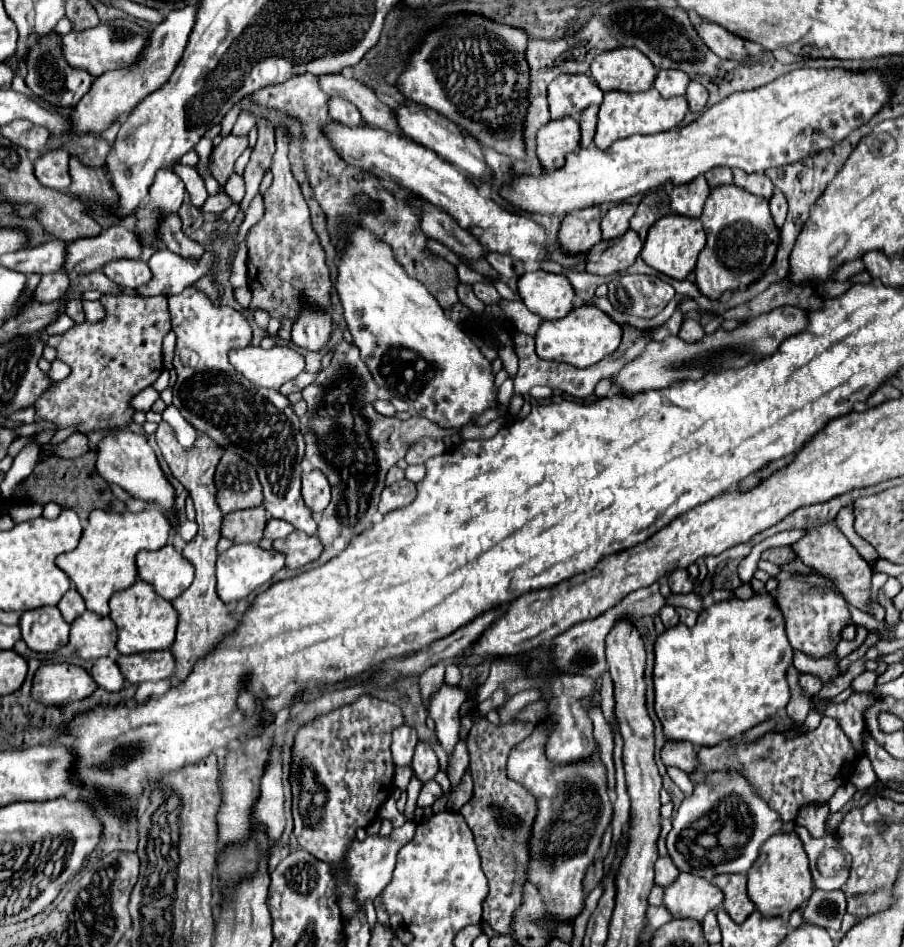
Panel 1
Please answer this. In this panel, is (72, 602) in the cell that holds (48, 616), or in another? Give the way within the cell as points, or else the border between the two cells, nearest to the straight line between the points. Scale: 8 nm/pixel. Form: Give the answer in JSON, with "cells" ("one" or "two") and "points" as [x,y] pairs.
{"cells":"two","points":[[57,606],[57,609],[59,609],[59,611],[61,612],[61,615],[64,617],[64,620],[66,622],[69,622],[70,624]]}

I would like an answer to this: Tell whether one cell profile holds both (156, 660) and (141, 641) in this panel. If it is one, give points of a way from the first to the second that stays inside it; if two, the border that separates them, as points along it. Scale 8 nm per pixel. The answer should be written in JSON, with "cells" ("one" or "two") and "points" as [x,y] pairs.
{"cells":"two","points":[[117,654],[134,655],[137,653],[144,653],[149,651],[170,649]]}

